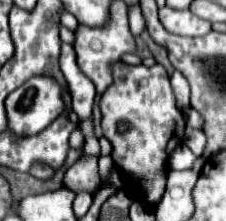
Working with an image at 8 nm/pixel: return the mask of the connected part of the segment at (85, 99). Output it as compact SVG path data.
M63 43L61 71L63 71L67 85L69 85L69 93L71 93L71 99L73 99L73 111L81 119L89 117L91 107L93 107L93 99L95 99L95 85L93 85L93 81L85 79L85 73L81 73L73 45Z

